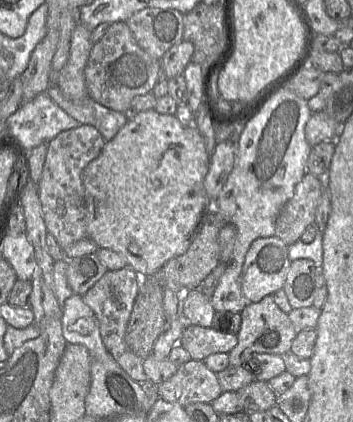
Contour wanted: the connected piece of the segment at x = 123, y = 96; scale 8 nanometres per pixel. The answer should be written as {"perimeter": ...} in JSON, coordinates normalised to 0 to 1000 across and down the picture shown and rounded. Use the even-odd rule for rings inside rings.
{"perimeter":[[[357,52],[312,57],[292,88],[263,104],[238,161],[249,225],[275,244],[309,258],[351,268],[380,230],[431,218],[456,173],[456,145],[425,135],[382,97]]]}

